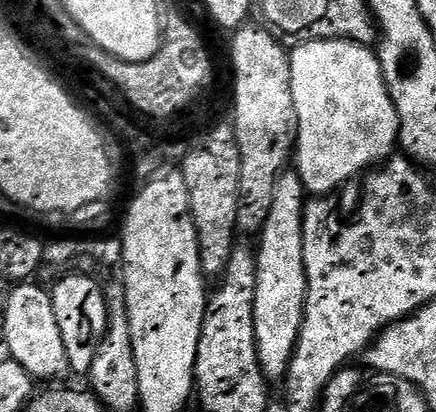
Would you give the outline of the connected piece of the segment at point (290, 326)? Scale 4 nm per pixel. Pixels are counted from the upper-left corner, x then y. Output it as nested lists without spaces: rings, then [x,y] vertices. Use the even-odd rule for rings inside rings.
[[[286,171],[278,179],[278,187],[274,187],[274,204],[270,206],[270,215],[266,215],[266,223],[260,228],[258,240],[260,246],[255,246],[256,255],[256,298],[254,299],[254,339],[258,363],[262,367],[269,382],[283,382],[288,375],[288,364],[298,343],[298,335],[304,318],[306,303],[306,267],[304,266],[304,248],[302,247],[302,227],[304,226],[304,207],[306,190],[299,172]]]

